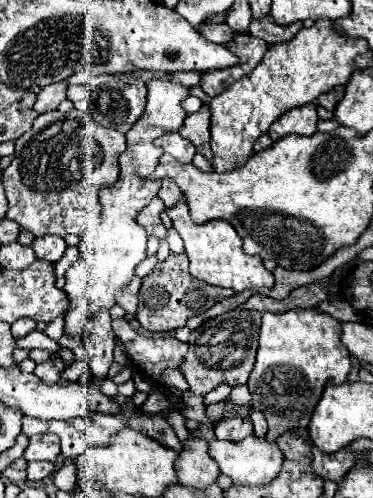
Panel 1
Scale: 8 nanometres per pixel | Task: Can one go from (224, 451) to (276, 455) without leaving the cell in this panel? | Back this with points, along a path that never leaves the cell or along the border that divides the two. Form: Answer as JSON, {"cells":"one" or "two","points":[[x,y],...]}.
{"cells":"one","points":[[276,453]]}

